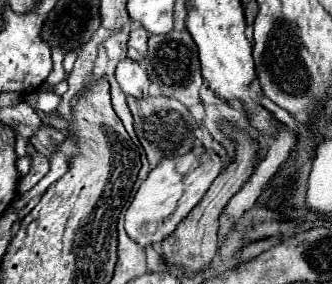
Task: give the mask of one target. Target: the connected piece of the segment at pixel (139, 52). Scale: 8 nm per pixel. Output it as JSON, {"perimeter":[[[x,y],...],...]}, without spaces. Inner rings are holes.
{"perimeter":[[[137,27],[131,31],[131,37],[129,37],[129,59],[131,61],[141,61],[145,55],[147,55],[147,31],[143,27]]]}

